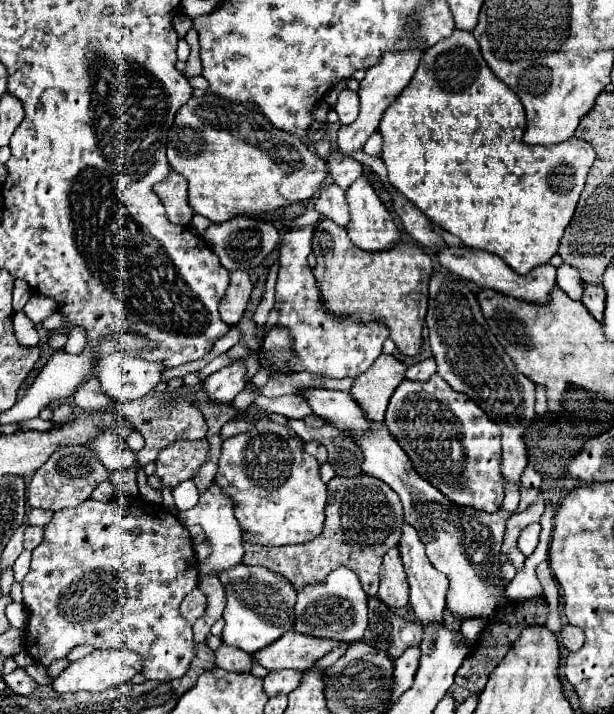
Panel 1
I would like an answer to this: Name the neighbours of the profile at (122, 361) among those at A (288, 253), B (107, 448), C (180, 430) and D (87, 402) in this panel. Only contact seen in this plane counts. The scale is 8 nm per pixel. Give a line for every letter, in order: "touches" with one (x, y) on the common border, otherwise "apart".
A: apart
B: apart
C: touches (132, 400)
D: touches (100, 388)

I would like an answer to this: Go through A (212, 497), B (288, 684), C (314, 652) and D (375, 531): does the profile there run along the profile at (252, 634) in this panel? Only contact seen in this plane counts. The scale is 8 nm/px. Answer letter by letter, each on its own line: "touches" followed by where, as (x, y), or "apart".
A: touches (228, 568)
B: apart
C: touches (272, 642)
D: touches (273, 571)

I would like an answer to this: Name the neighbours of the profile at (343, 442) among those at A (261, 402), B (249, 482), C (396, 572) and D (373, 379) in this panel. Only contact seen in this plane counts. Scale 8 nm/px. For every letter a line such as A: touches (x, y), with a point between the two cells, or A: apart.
A: touches (295, 418)
B: touches (297, 434)
C: apart
D: apart

